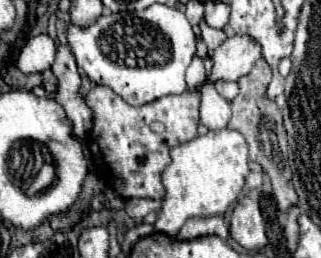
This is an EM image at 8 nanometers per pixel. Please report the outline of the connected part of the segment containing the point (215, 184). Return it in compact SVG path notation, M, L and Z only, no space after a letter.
M208 131L206 135L198 135L196 139L174 147L170 155L172 163L162 173L162 185L166 189L166 195L154 223L156 231L176 237L180 227L188 219L224 215L236 201L236 197L242 195L250 169L248 147L238 131Z

